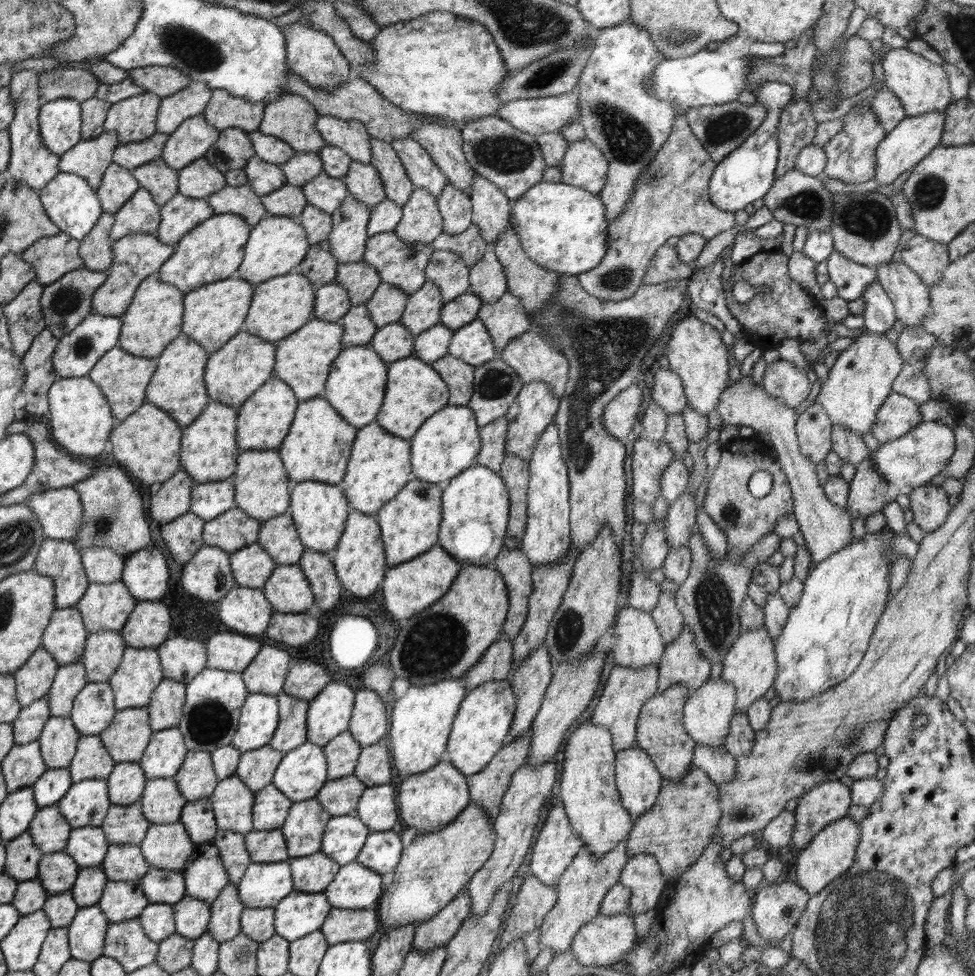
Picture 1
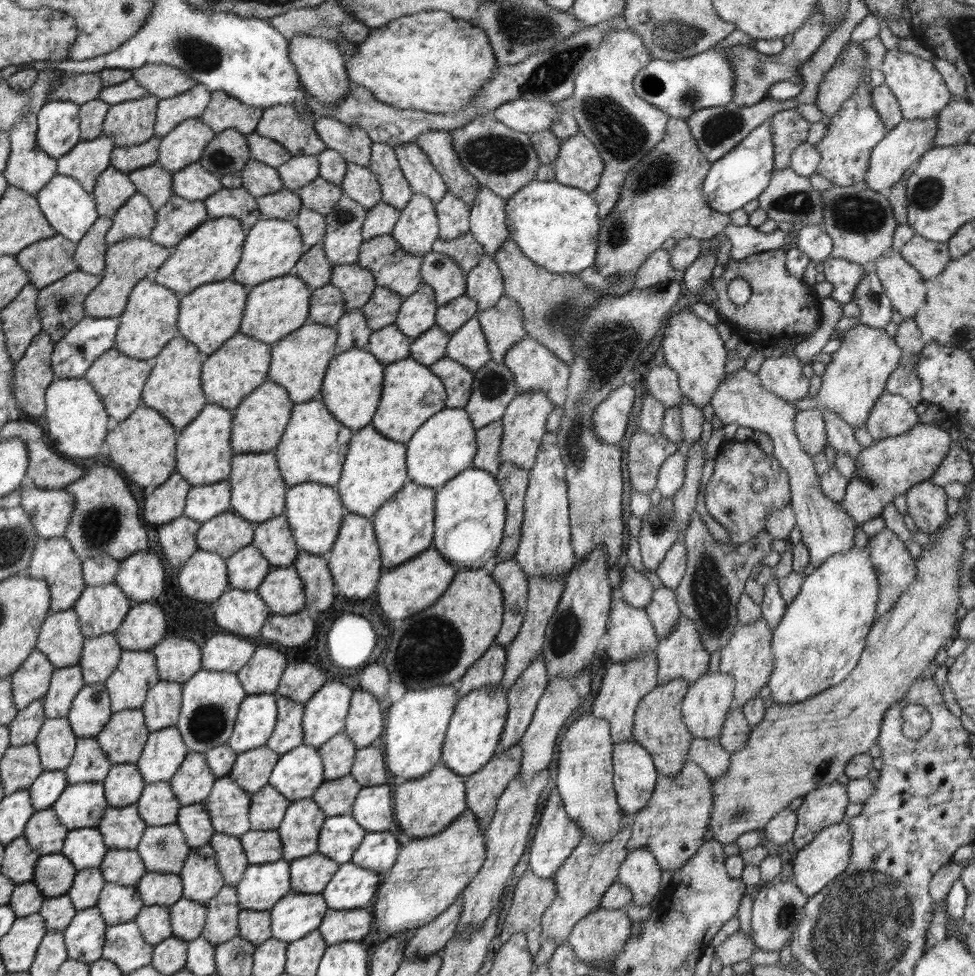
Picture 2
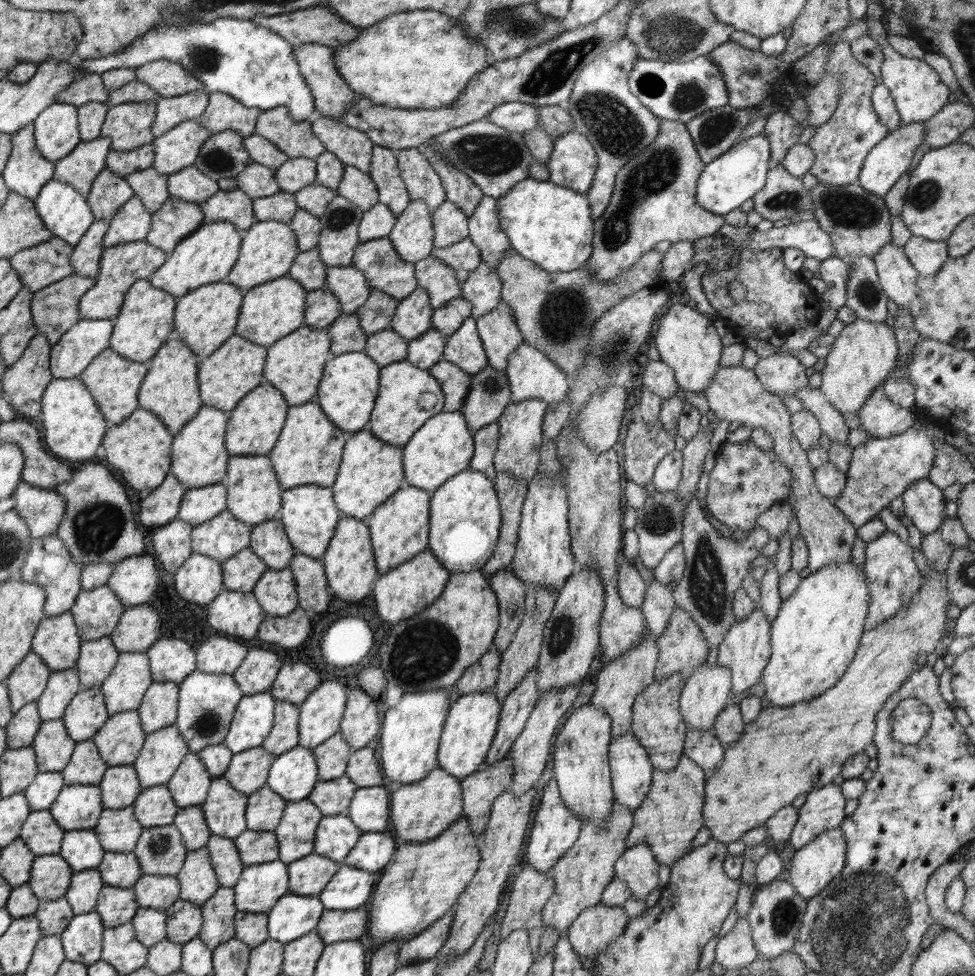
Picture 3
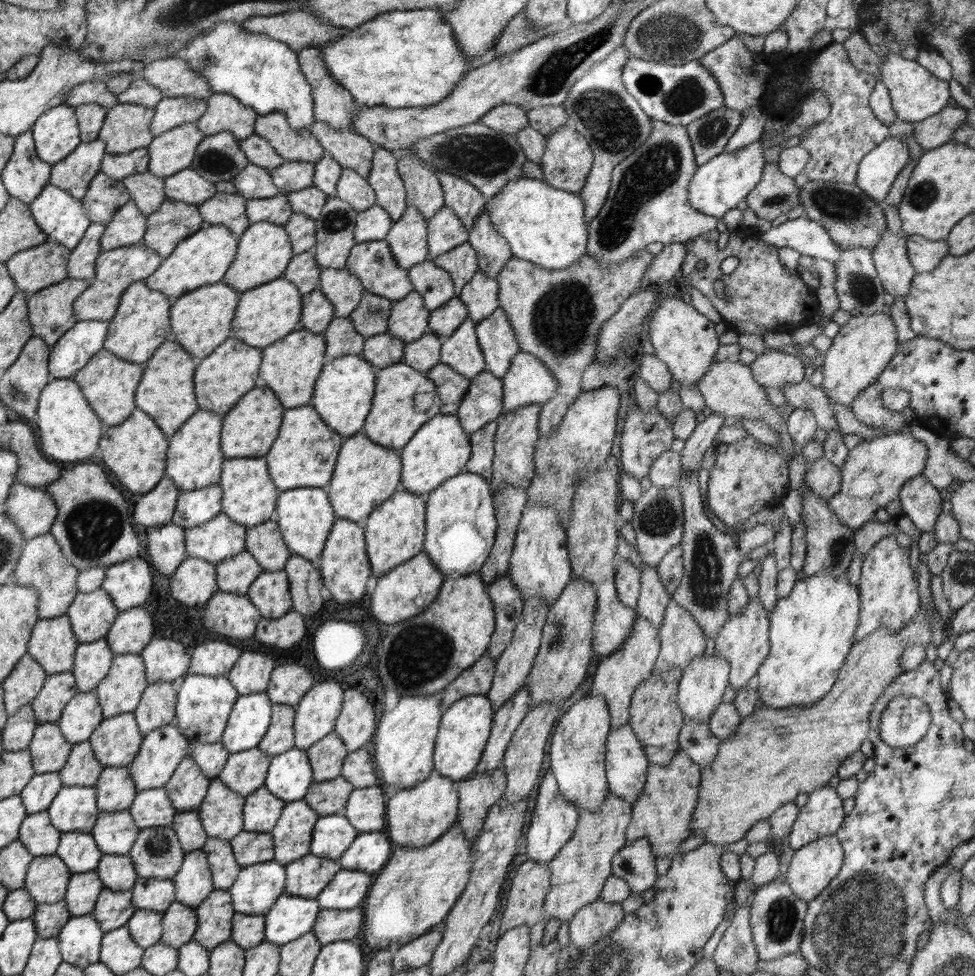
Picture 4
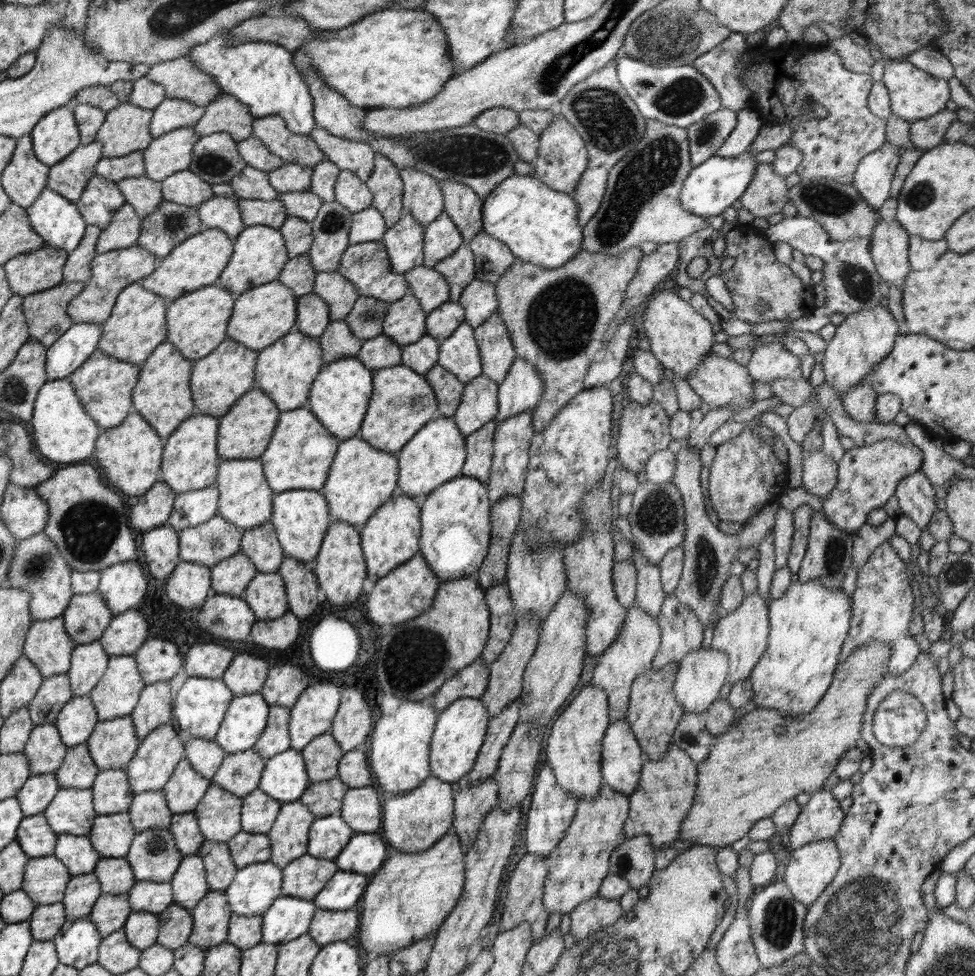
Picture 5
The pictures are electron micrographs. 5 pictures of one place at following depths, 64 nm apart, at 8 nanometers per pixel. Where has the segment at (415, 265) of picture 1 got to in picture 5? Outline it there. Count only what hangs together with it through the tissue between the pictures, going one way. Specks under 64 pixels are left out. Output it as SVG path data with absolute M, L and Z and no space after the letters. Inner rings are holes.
M381 240L349 244L335 271L349 280L356 287L358 294L372 296L382 302L393 303L410 292L404 274L396 274L391 269L389 254Z

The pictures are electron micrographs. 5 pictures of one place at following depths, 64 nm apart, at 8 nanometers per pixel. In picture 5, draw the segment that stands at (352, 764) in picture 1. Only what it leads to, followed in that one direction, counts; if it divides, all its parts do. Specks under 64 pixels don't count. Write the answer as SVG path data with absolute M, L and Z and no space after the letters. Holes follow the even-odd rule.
M330 730L313 738L301 753L310 783L329 781L330 778L336 777L339 762L344 754Z

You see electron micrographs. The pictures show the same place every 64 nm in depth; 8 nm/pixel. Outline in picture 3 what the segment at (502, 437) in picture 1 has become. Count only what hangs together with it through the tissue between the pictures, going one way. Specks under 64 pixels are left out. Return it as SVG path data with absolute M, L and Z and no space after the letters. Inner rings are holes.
M497 421L483 426L473 432L475 449L473 457L469 462L469 469L485 474L490 480L497 477L494 468L493 456L499 441L499 424Z

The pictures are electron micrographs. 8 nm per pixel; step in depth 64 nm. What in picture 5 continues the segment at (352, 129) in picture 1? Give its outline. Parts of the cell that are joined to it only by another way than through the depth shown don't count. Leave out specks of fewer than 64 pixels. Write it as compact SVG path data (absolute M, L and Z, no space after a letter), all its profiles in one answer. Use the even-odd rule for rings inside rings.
M318 126L309 133L309 136L321 148L325 158L340 170L353 172L364 183L370 178L375 167L375 152L370 145L362 141L356 143L342 139Z

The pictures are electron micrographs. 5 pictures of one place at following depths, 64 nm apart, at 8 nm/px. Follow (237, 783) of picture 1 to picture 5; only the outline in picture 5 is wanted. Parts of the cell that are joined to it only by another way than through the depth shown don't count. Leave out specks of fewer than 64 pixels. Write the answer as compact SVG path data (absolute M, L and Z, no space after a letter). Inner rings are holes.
M211 784L193 810L204 839L227 843L241 832L242 803L238 795Z

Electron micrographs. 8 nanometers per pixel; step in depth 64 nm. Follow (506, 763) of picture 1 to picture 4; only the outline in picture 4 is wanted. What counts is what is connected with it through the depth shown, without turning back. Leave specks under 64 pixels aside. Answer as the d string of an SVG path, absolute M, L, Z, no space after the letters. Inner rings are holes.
M502 767L490 772L464 778L457 783L458 820L456 824L468 841L476 842L482 834L489 809L494 806L506 790L506 775Z

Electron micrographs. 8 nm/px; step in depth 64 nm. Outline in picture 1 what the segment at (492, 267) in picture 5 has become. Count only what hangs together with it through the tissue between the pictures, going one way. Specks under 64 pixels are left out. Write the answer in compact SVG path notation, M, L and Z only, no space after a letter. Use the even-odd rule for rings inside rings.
M473 173L470 201L472 201L471 224L475 224L482 238L489 244L509 225L512 202L487 178Z

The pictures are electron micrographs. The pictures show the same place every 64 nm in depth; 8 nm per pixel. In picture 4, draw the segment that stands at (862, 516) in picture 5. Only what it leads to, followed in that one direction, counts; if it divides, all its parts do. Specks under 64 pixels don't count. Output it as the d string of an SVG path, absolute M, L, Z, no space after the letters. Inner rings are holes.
M910 429L860 441L849 449L848 456L841 466L841 487L834 497L827 499L828 506L838 515L840 522L856 530L872 521L879 508L899 498L902 485L912 477L923 474L928 449L923 442L914 439ZM850 498L860 498L850 502Z

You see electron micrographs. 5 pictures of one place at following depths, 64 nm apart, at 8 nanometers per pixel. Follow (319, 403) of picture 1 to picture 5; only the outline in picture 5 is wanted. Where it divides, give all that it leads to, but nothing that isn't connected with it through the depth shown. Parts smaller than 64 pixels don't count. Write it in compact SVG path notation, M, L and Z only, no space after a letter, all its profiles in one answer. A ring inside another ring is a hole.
M303 406L280 412L266 450L259 456L266 482L274 493L289 490L320 490L326 482L337 446L342 442Z

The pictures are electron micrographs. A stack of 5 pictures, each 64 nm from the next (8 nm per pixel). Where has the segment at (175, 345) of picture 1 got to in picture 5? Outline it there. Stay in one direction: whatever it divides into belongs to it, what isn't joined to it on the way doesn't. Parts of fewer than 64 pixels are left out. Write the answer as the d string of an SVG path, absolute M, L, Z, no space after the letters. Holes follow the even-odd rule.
M167 341L156 347L141 364L138 380L131 394L132 410L149 422L164 443L182 421L199 412L192 400L190 388L192 369L193 361L184 358L178 349Z

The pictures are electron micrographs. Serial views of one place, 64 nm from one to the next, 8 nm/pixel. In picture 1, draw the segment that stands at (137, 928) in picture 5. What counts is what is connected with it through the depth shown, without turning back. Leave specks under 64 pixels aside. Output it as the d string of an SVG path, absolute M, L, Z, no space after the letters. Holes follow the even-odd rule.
M148 903L138 919L145 933L154 942L160 942L175 933L174 909L171 904Z

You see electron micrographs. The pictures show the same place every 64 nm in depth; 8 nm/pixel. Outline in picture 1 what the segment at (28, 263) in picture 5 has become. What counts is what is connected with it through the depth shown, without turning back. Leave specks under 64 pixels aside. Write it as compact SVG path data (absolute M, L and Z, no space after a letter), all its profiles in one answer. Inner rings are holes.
M64 233L39 238L20 255L30 263L36 271L35 279L44 287L83 266L79 257L79 241Z

